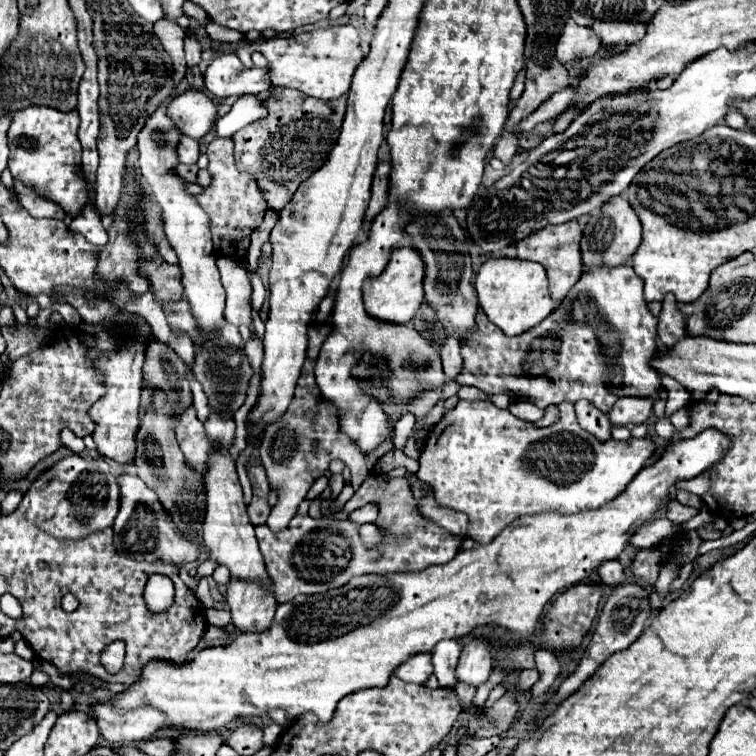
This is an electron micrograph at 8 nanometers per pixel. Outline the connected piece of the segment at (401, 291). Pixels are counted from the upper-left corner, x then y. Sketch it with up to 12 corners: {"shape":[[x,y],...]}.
{"shape":[[392,252],[366,280],[366,314],[406,324],[424,300],[422,258]]}

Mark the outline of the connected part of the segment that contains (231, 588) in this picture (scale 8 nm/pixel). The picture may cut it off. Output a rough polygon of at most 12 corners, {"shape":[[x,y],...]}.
{"shape":[[230,580],[236,632],[264,632],[276,598],[262,582]]}

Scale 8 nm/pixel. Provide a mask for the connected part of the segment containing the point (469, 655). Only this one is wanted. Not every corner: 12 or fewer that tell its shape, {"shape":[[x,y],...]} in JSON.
{"shape":[[488,636],[464,644],[456,676],[480,686],[492,672]]}

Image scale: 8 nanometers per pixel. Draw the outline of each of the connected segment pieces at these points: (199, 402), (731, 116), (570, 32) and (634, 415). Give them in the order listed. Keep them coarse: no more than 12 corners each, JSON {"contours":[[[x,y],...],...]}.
{"contours":[[[190,378],[192,394],[194,394],[194,408],[200,422],[206,422],[210,416],[210,406],[206,394],[198,382]],[[728,110],[724,116],[730,128],[748,128],[740,110]],[[574,20],[556,42],[562,64],[590,58],[600,50],[600,36]],[[618,398],[608,416],[616,426],[644,424],[652,398]]]}

